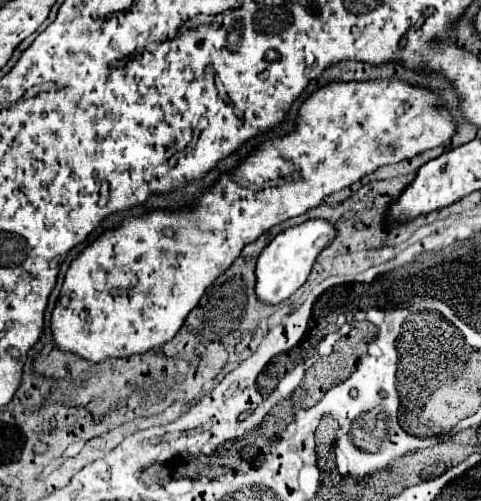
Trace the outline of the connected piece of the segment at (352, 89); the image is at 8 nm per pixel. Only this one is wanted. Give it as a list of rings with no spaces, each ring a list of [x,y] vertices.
[[[397,79],[331,83],[315,91],[299,109],[297,129],[293,133],[259,145],[233,175],[225,175],[225,183],[217,183],[205,191],[195,209],[175,213],[153,211],[145,217],[123,219],[117,229],[103,233],[85,247],[83,253],[71,261],[59,301],[51,313],[53,341],[61,351],[93,363],[139,355],[163,345],[173,339],[203,291],[237,259],[235,255],[241,253],[245,243],[251,243],[273,225],[317,207],[327,195],[349,187],[363,175],[445,143],[453,133],[451,115],[437,95]]]

